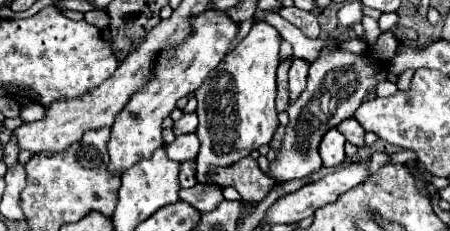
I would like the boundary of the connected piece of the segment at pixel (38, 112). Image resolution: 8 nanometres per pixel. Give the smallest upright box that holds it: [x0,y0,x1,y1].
[21,104,45,122]

